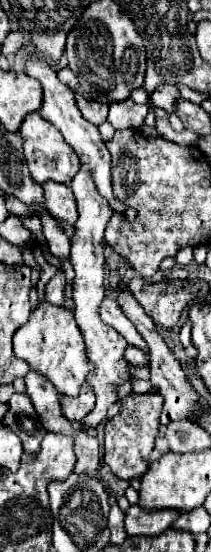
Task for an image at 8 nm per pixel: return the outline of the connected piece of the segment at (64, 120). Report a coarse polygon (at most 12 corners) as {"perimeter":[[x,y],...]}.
{"perimeter":[[36,56],[26,74],[40,80],[40,116],[62,132],[112,210],[136,212],[112,194],[110,152],[82,118],[72,90]]}

